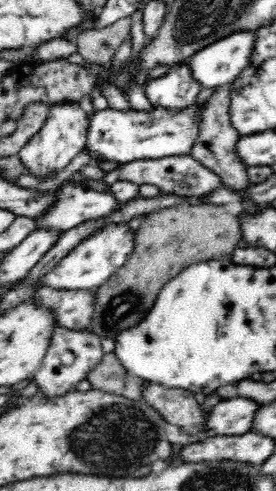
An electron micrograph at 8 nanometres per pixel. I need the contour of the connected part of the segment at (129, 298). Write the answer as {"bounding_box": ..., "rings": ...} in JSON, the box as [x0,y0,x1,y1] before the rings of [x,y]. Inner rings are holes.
{"bounding_box":[89,201,242,339],"rings":[[[185,201],[150,213],[135,230],[134,252],[130,260],[96,289],[89,330],[100,338],[110,336],[114,339],[122,330],[136,326],[150,312],[160,289],[172,277],[196,262],[206,262],[220,254],[231,256],[242,239],[238,216],[230,214],[224,206],[207,201],[194,202],[192,206]]]}

